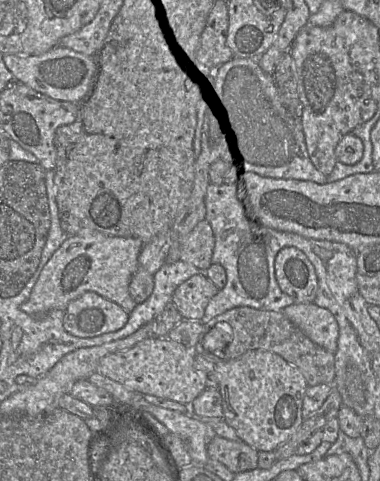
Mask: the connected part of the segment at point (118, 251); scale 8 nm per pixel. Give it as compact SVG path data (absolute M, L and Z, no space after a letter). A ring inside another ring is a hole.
M68 236L42 268L30 297L20 306L21 310L32 316L43 316L53 310L65 310L70 301L86 292L95 292L130 313L137 304L129 293L129 284L138 270L138 257L143 246L140 239L133 237Z

